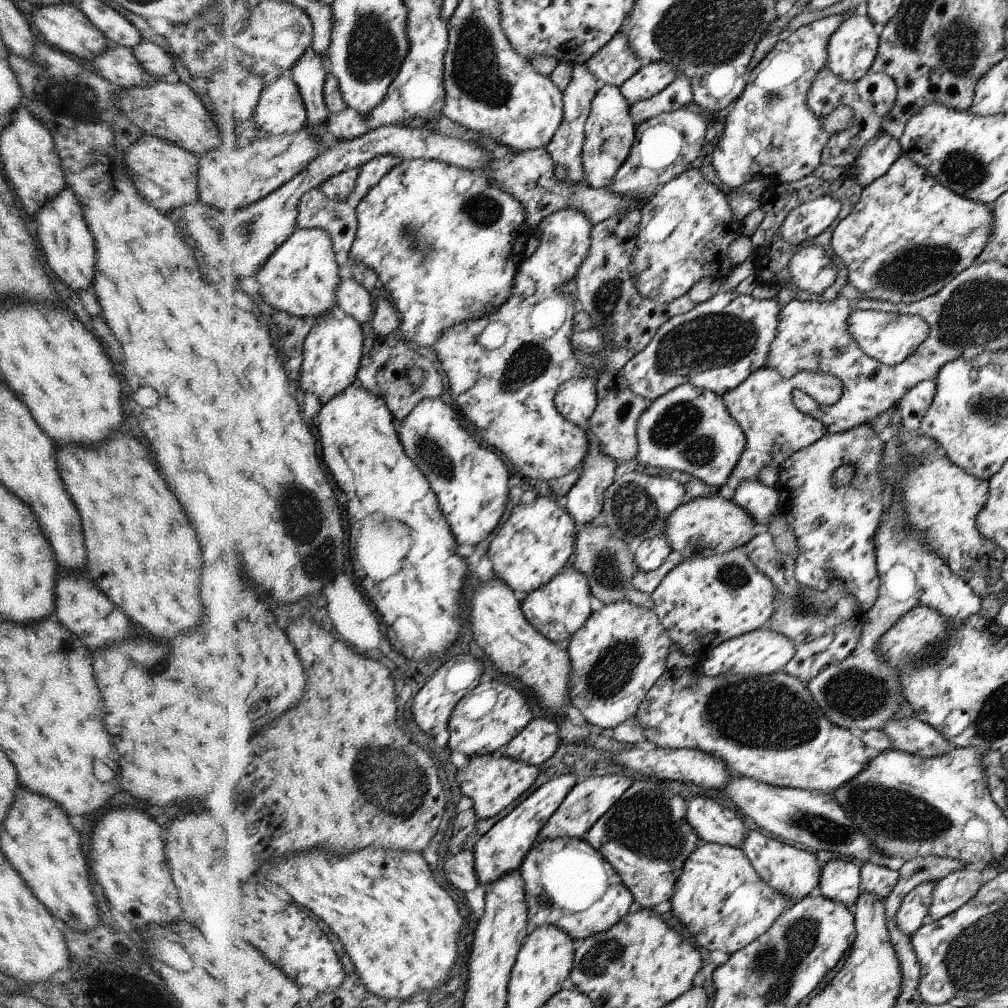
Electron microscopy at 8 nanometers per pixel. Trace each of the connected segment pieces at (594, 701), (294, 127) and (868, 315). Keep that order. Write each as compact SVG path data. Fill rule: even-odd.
M627 601L602 605L570 638L567 653L571 659L571 706L578 708L590 725L598 728L616 728L636 716L639 706L666 672L667 656L672 646L671 637L654 610L638 607Z
M290 73L263 92L251 129L282 136L299 133L308 123L309 110L303 91Z
M854 311L849 317L849 331L865 355L879 360L885 365L902 363L927 338L930 332L928 323L918 315L885 313L884 311Z

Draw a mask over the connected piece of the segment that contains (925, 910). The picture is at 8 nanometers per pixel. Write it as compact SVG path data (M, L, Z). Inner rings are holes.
M939 880L920 883L901 902L901 907L895 921L909 936L912 936L916 930L922 928L929 920L930 908L933 904L933 895L935 894L937 882Z

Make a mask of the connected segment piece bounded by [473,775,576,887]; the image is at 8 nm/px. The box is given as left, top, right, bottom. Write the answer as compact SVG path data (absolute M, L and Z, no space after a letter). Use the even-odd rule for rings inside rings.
M560 775L551 781L544 783L528 798L525 798L510 814L496 823L473 849L474 866L480 885L485 887L494 885L499 878L508 873L520 870L525 857L531 852L533 846L538 843L538 838L548 819L558 810L560 804L567 798L567 794L575 788L576 779L572 775Z

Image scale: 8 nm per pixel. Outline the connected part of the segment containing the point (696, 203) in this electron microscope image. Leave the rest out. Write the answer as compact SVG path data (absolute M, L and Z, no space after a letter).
M688 168L679 177L668 181L647 200L640 213L640 234L632 257L631 274L638 274L638 282L634 284L641 295L656 302L670 302L686 294L706 276L721 279L724 284L732 274L734 266L727 258L727 248L742 235L743 224L733 217L734 211L727 202L727 196L714 183L704 178L700 169Z

